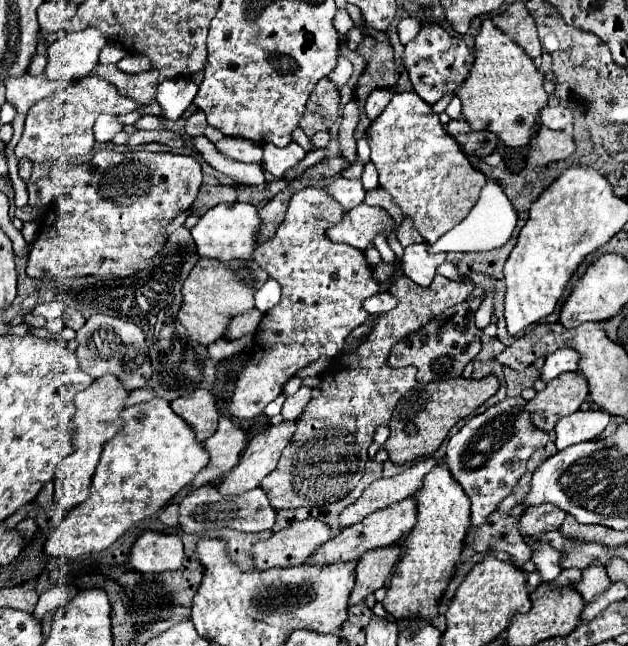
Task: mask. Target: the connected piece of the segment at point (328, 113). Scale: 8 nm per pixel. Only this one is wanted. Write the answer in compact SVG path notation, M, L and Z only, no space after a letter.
M325 76L321 78L313 92L309 94L309 104L305 106L305 116L301 118L301 128L307 136L313 136L321 130L329 130L339 118L339 90Z

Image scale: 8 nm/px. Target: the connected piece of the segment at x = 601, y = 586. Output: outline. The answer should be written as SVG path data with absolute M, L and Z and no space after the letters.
M595 562L589 568L583 568L583 576L577 584L573 584L573 588L583 596L585 602L589 602L597 594L601 594L609 584L611 580L607 578L605 566L601 566L601 562Z

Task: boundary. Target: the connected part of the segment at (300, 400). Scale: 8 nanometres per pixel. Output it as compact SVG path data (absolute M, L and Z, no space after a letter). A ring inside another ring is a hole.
M299 388L293 396L289 396L289 398L285 400L283 410L281 410L283 418L285 418L285 420L297 420L297 418L301 416L303 408L307 406L309 398L311 398L311 388Z

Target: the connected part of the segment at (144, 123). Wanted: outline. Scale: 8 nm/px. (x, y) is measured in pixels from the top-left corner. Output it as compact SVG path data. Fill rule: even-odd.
M145 114L143 118L139 118L139 120L135 122L135 128L137 128L137 130L161 130L163 124L161 124L161 120L159 120L157 116Z

